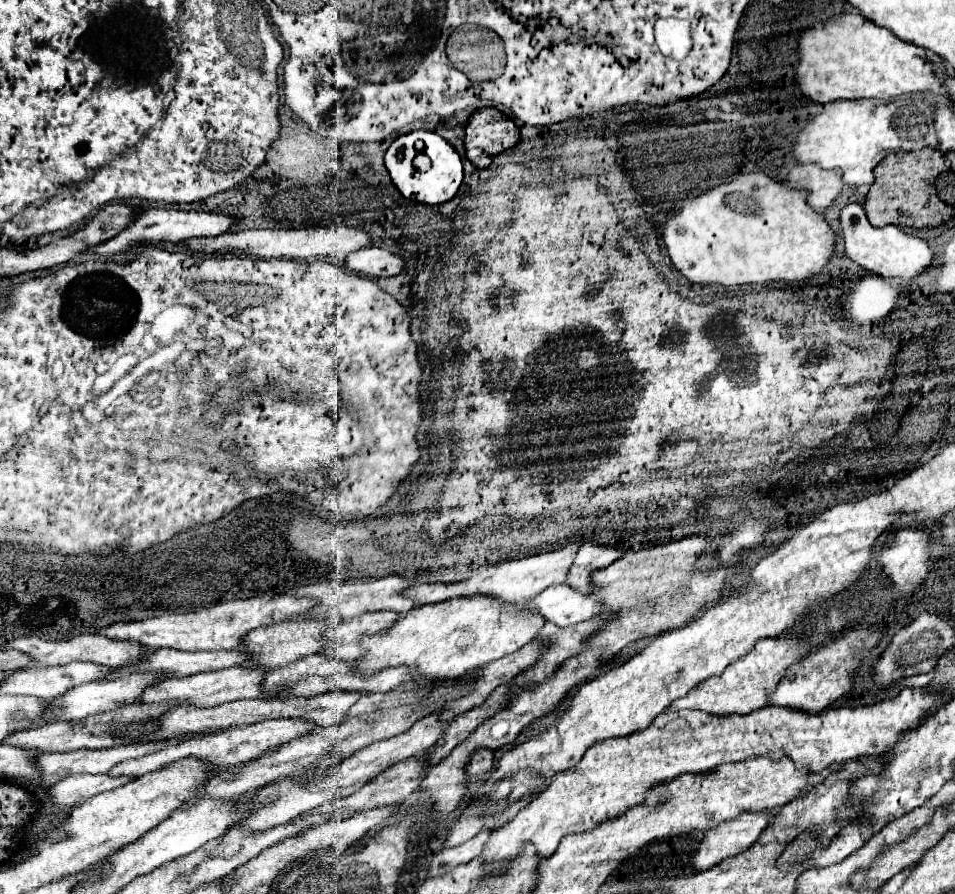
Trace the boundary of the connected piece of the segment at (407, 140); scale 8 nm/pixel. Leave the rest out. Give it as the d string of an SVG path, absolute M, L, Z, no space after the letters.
M413 131L401 135L385 153L385 167L395 185L413 185L413 159L419 153L413 153Z

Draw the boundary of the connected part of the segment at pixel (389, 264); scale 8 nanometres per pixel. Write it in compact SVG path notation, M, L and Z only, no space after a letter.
M379 247L359 249L347 259L347 269L369 277L393 277L405 269L405 259Z

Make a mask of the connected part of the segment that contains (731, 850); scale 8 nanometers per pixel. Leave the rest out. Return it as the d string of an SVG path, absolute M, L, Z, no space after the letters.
M741 813L737 819L725 821L715 829L707 829L699 847L693 851L693 865L701 871L711 869L727 857L735 857L753 845L763 829L773 821L771 815L759 813Z

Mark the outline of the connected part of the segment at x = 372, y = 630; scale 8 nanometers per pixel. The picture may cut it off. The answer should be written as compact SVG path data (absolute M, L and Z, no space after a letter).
M393 611L365 613L359 617L347 619L337 629L327 631L329 645L323 649L323 655L355 661L365 653L359 641L367 635L377 635L391 629L397 623L397 619L399 619L399 613L393 613Z

